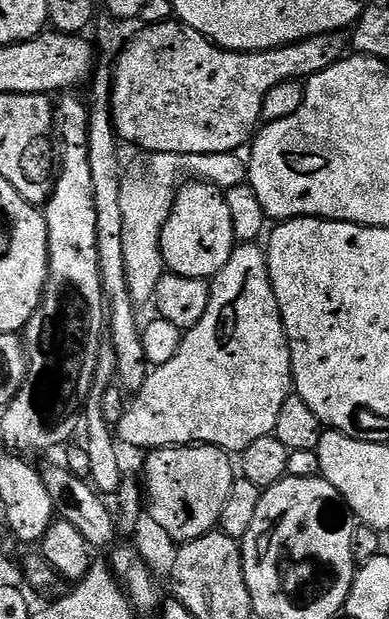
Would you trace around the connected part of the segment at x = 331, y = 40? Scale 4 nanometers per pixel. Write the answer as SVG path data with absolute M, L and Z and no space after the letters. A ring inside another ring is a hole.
M172 18L160 24L149 24L140 27L140 32L135 37L128 39L119 52L116 64L113 64L114 80L112 82L111 112L115 121L115 130L119 134L120 141L124 145L133 145L136 149L144 152L164 152L165 154L181 155L207 155L221 154L222 152L235 152L239 150L243 143L246 145L252 139L257 125L263 115L263 99L273 86L277 86L286 80L297 80L300 78L310 78L323 72L329 66L333 66L337 61L343 59L349 48L349 40L343 32L326 32L317 34L308 40L298 40L295 44L287 44L284 48L270 48L264 52L231 52L228 48L221 48L218 44L213 44L197 30L193 30L189 25Z

